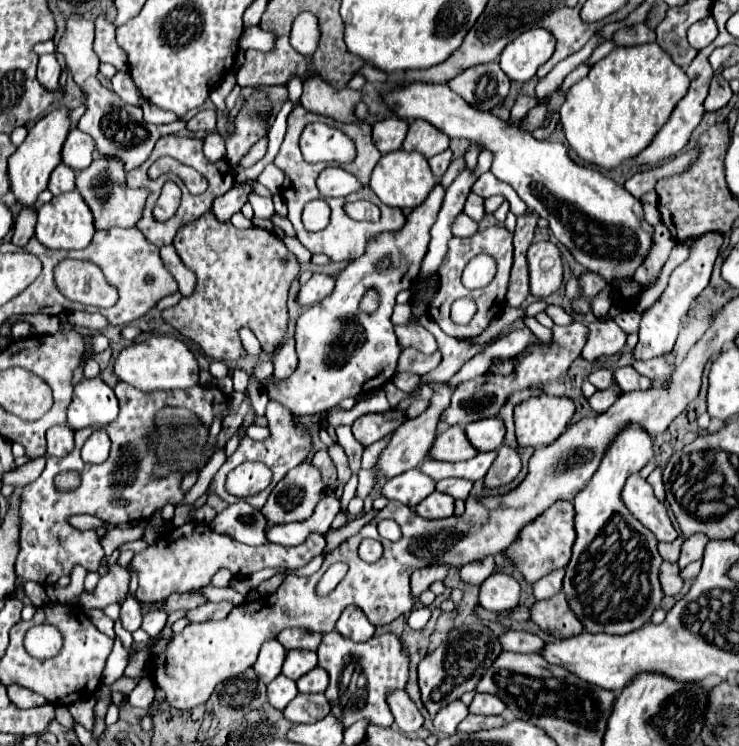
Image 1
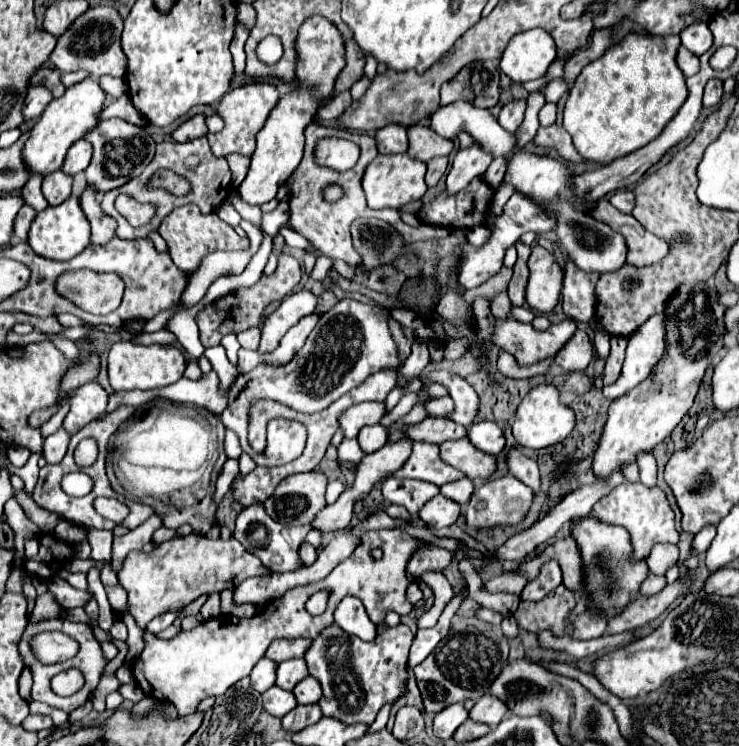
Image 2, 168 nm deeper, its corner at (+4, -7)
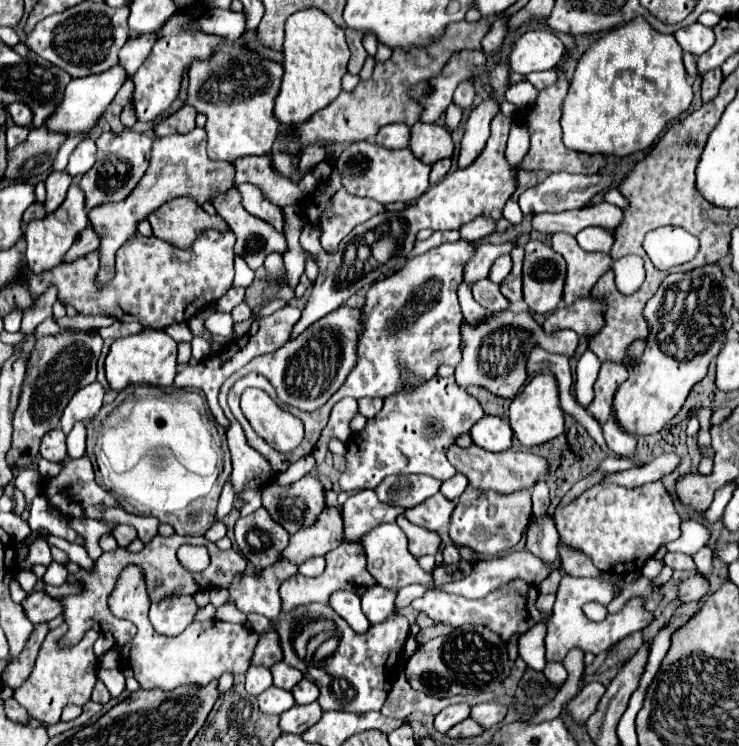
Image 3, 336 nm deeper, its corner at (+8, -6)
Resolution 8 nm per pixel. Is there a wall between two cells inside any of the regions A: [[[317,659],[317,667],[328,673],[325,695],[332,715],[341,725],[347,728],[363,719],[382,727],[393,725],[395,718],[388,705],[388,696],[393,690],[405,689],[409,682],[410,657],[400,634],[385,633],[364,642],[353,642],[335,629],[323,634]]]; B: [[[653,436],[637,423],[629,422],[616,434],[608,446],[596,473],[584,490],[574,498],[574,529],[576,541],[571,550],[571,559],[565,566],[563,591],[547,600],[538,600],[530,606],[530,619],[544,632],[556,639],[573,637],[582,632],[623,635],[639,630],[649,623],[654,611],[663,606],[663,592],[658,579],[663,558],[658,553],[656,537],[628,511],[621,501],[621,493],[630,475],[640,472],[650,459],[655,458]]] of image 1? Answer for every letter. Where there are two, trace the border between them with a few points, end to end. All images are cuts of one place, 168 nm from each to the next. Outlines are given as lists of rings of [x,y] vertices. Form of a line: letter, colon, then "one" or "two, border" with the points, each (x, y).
A: one
B: two, border (563, 591), (570, 609), (585, 630)

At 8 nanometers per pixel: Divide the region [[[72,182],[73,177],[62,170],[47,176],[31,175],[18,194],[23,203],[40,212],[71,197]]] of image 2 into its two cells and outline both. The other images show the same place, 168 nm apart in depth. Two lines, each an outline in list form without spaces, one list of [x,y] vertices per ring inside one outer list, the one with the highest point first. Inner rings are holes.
[[[62,170],[43,176],[41,191],[49,206],[56,206],[71,197],[73,177]]]
[[[31,175],[29,176],[27,183],[22,187],[22,190],[18,192],[23,203],[33,207],[37,212],[43,211],[49,206],[49,203],[46,202],[44,194],[41,191],[42,182],[43,176]]]

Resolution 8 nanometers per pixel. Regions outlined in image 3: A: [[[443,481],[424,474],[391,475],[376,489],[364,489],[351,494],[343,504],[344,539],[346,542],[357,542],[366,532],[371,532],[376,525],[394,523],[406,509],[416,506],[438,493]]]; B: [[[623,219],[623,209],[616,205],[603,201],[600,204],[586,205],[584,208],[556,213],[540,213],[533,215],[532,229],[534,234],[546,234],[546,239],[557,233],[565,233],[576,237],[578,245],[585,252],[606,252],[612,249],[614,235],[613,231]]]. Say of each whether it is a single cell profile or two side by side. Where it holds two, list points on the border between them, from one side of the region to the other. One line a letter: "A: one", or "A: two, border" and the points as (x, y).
A: two, border (375, 489), (376, 495), (382, 501), (400, 505), (405, 509)
B: two, border (612, 231), (603, 226), (587, 226), (574, 236)

